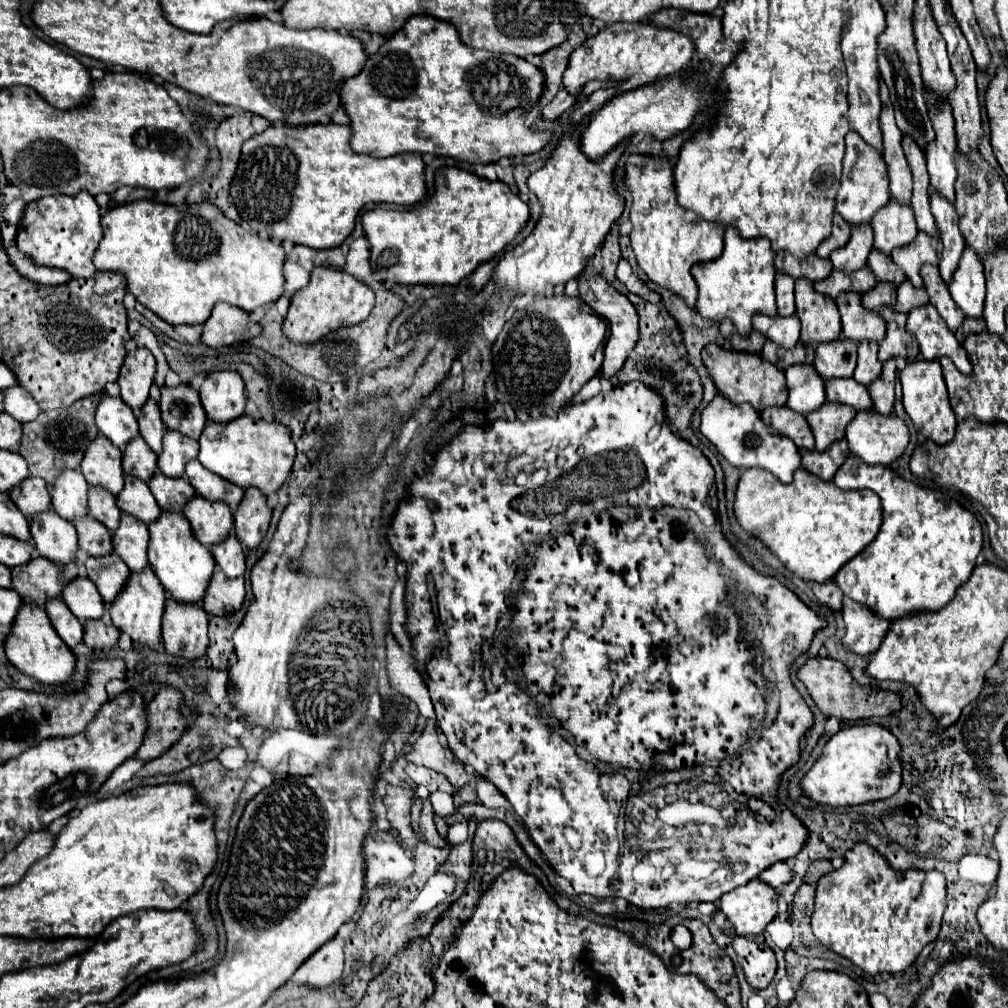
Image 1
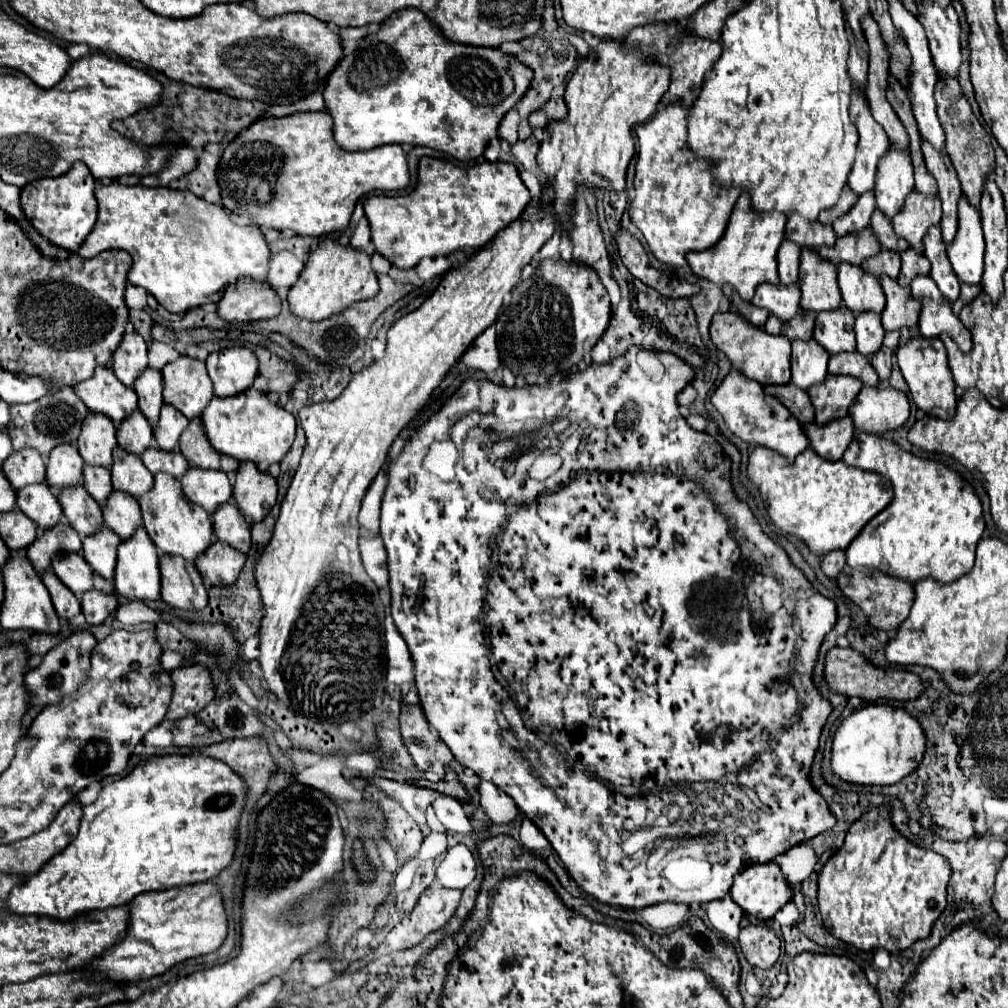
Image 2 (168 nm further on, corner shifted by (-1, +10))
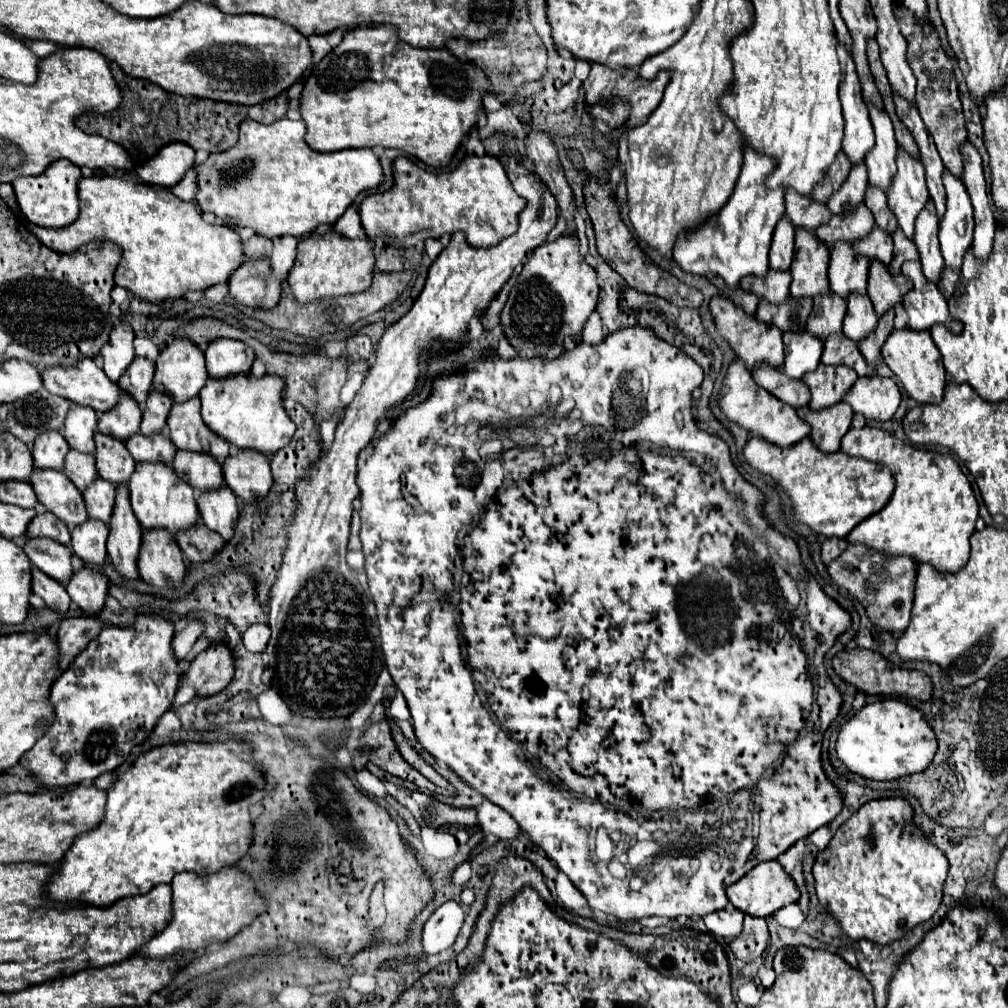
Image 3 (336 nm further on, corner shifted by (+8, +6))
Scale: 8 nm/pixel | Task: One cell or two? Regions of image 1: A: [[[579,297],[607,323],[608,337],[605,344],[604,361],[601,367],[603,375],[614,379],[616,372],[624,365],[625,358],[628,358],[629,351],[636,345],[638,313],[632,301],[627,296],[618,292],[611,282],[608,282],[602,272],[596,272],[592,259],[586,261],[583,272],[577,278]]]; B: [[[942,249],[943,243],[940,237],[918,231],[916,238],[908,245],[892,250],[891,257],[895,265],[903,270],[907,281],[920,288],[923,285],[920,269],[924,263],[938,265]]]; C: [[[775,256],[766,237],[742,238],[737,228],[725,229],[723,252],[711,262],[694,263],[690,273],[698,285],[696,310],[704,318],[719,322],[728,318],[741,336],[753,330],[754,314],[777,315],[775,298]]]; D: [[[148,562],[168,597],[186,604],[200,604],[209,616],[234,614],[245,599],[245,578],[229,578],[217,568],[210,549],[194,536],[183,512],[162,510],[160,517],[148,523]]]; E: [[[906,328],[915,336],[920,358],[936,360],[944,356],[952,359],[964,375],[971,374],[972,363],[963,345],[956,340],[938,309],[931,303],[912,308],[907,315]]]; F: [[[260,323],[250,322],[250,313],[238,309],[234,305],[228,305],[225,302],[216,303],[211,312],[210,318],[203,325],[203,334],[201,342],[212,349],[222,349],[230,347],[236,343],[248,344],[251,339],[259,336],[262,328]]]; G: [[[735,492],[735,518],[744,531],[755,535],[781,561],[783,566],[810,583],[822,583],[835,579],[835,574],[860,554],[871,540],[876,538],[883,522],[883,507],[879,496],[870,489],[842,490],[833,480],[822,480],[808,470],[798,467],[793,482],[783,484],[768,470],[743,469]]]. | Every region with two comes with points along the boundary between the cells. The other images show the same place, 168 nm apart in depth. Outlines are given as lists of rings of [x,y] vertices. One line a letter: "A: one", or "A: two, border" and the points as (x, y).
A: one
B: one
C: one
D: two, border (216, 567), (206, 584), (201, 598), (202, 604)
E: one
F: one
G: one

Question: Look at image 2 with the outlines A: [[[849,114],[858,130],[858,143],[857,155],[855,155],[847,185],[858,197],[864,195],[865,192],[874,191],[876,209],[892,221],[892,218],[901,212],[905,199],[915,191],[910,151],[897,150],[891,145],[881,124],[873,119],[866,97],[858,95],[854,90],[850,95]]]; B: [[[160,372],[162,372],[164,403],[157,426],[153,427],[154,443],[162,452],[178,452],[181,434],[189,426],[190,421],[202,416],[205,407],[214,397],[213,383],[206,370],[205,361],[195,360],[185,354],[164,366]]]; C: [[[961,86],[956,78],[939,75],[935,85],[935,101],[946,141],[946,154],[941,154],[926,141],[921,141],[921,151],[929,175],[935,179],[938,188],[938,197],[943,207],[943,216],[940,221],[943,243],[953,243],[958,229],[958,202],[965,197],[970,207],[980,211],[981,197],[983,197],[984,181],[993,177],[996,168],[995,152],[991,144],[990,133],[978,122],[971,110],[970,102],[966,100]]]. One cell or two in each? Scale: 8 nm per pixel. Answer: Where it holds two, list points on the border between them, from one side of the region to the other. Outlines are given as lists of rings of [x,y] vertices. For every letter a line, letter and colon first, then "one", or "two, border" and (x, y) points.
A: two, border (891, 145), (878, 161), (874, 190)
B: two, border (164, 403), (175, 407), (189, 421)
C: two, border (945, 154), (954, 167), (963, 196)

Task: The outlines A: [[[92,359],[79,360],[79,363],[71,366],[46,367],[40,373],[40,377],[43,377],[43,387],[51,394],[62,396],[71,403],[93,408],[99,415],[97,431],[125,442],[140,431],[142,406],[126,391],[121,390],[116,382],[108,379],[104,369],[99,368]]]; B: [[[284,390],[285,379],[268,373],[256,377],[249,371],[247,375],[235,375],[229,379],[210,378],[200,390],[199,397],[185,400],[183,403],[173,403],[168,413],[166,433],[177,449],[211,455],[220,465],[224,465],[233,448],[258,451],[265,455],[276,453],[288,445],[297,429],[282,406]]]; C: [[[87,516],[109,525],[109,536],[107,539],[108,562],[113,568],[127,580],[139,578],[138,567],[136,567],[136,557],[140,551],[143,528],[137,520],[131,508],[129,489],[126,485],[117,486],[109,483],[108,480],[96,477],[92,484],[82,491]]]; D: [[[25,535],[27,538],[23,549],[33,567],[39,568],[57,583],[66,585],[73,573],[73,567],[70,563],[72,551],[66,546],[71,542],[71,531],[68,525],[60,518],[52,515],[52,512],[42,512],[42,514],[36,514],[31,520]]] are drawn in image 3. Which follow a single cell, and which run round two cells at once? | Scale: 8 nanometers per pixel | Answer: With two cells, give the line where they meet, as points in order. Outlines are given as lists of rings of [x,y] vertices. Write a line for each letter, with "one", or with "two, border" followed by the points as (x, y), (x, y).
A: two, border (121, 390), (115, 406), (99, 415)
B: two, border (199, 396), (200, 417), (203, 422), (213, 433), (223, 438), (232, 448)
C: two, border (118, 486), (115, 489), (114, 506), (109, 524)
D: two, border (27, 537), (55, 539), (65, 545)

